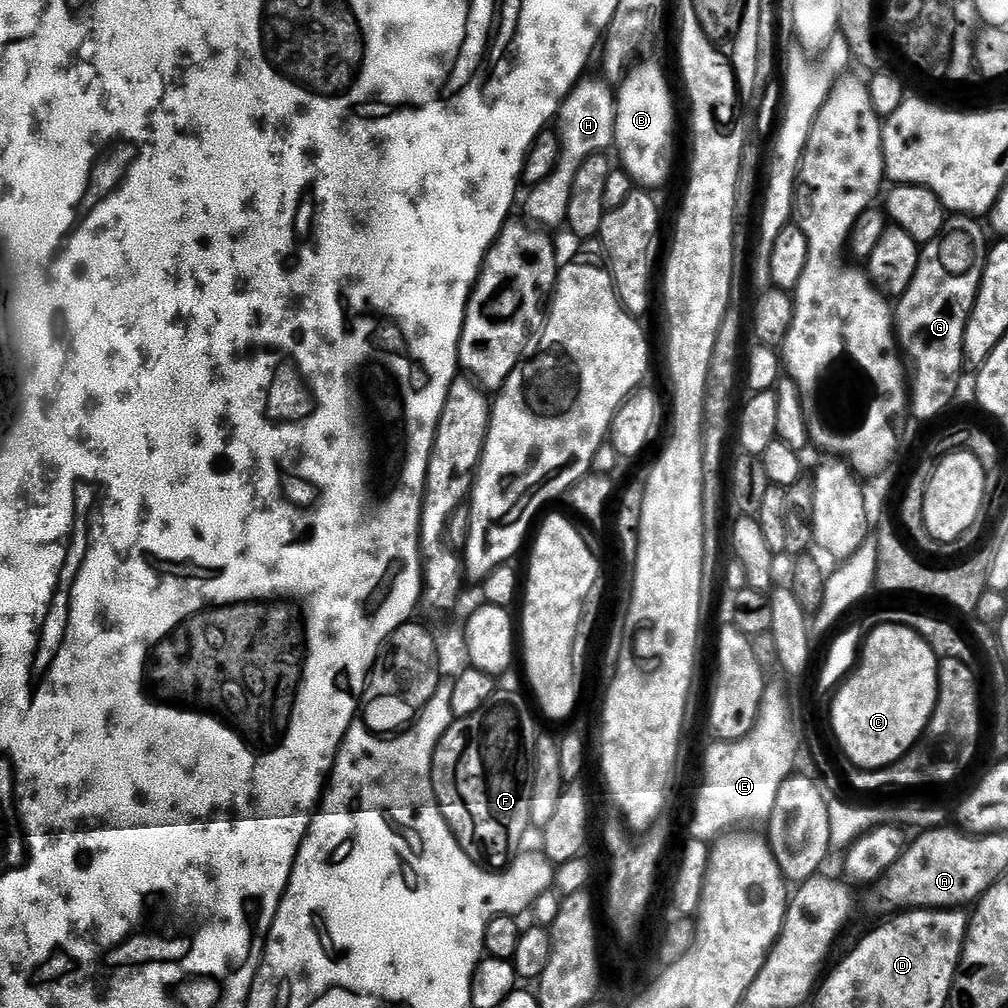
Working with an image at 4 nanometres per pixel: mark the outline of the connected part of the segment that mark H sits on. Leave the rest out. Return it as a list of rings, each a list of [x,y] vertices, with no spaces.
[[[580,79],[560,107],[558,131],[563,148],[554,174],[546,182],[531,185],[527,189],[528,197],[522,200],[522,208],[524,204],[524,212],[529,216],[525,217],[544,230],[553,230],[559,224],[561,227],[567,221],[570,193],[574,191],[574,178],[582,170],[582,164],[591,156],[607,153],[607,148],[611,149],[616,142],[616,92],[608,89],[603,79],[588,79]]]

